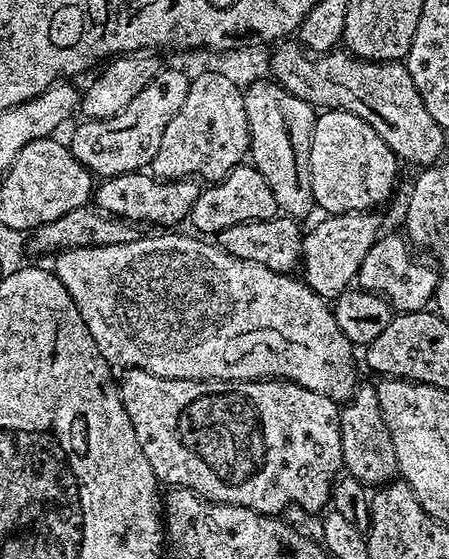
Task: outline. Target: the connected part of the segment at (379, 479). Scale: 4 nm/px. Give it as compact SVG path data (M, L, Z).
M364 384L355 389L350 402L343 405L340 414L340 458L347 475L357 485L378 484L387 486L397 479L398 469L394 442L378 402L376 384Z

